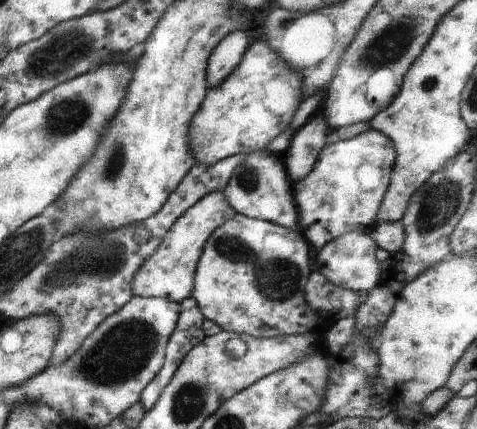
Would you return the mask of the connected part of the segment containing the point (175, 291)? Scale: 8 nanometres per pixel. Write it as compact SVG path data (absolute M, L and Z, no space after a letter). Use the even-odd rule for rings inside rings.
M223 192L206 194L202 200L186 210L186 213L174 222L162 240L162 244L158 246L158 250L152 254L152 258L148 258L146 263L142 264L142 268L134 276L133 295L161 297L180 304L191 297L197 265L210 234L213 234L214 230L223 226L230 218L234 218L235 214Z

